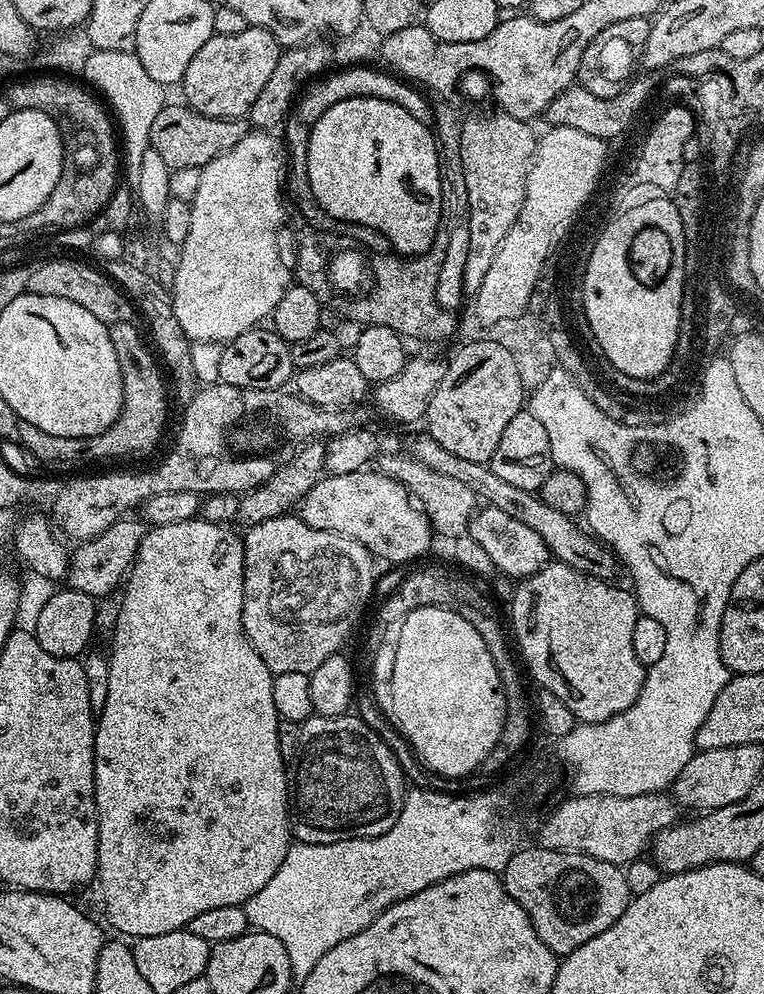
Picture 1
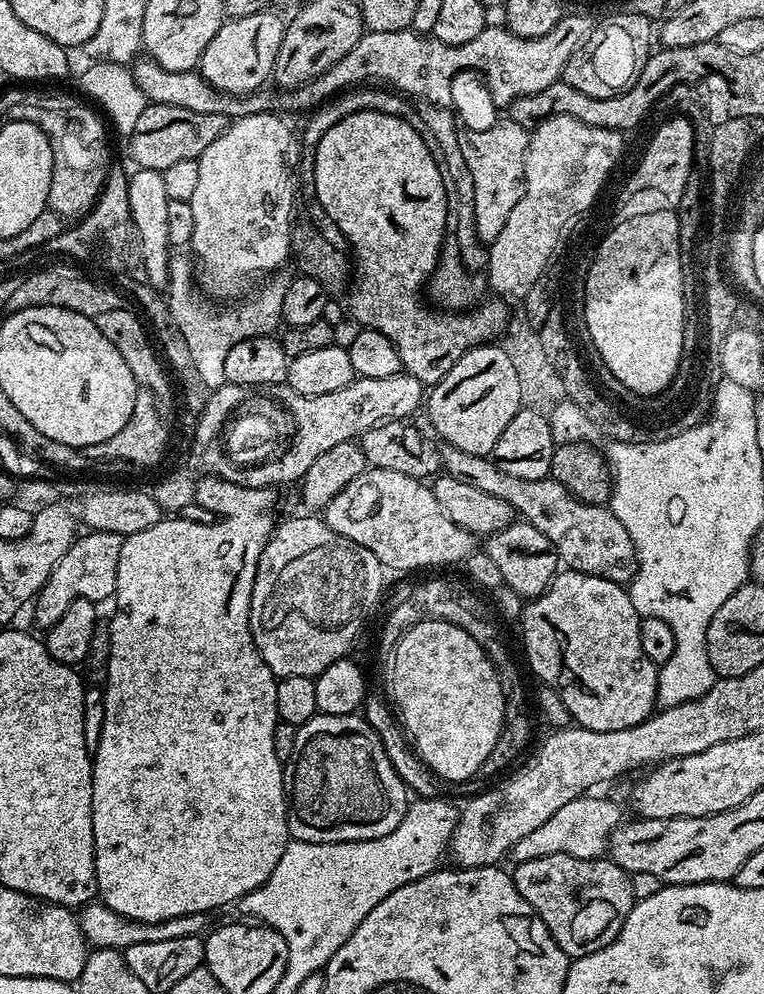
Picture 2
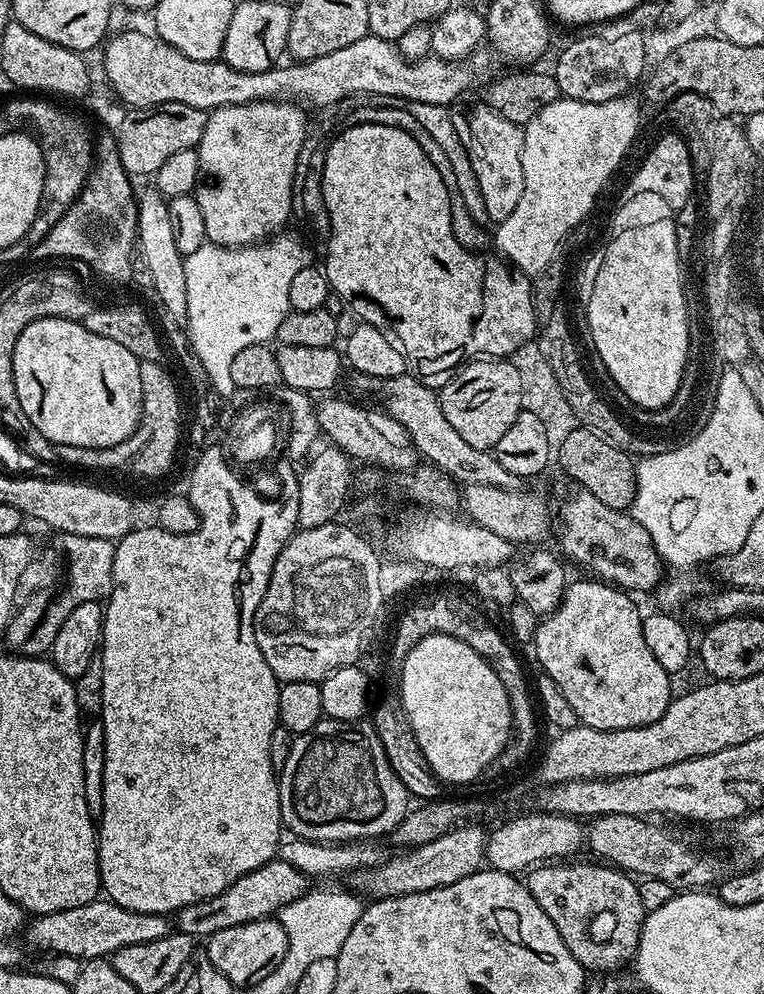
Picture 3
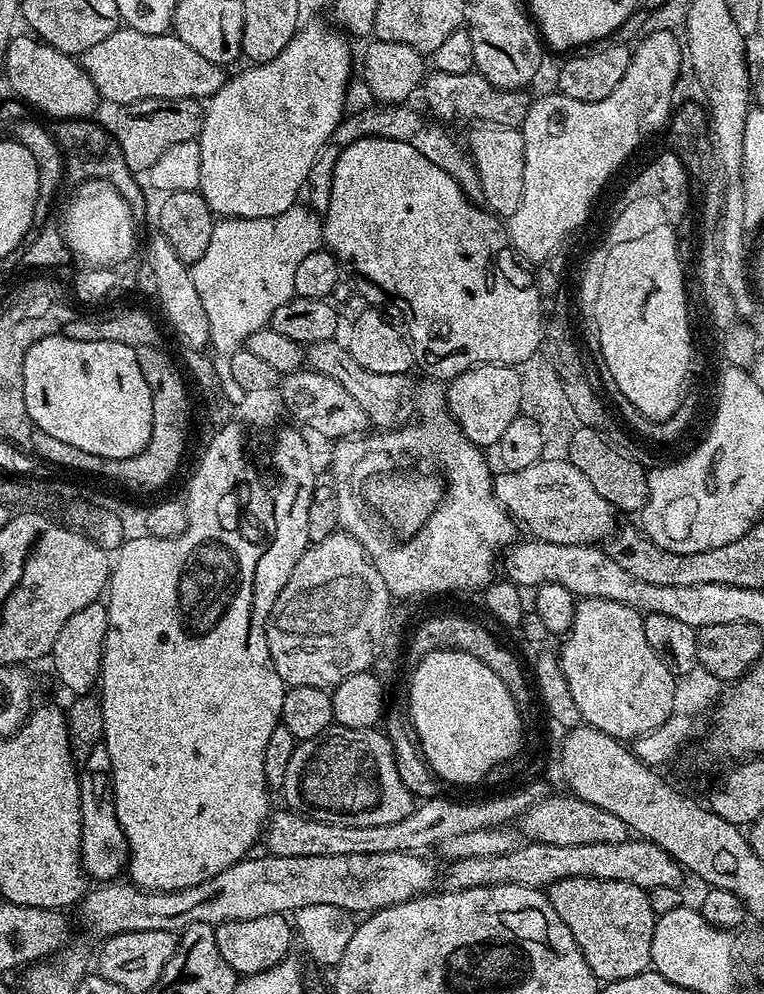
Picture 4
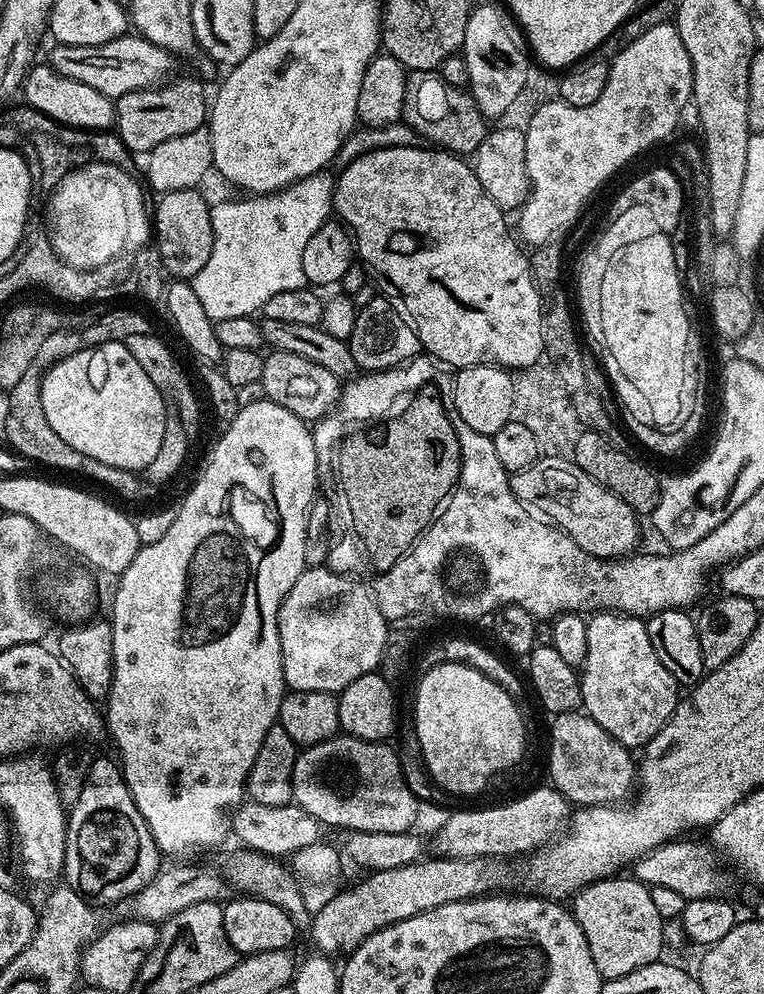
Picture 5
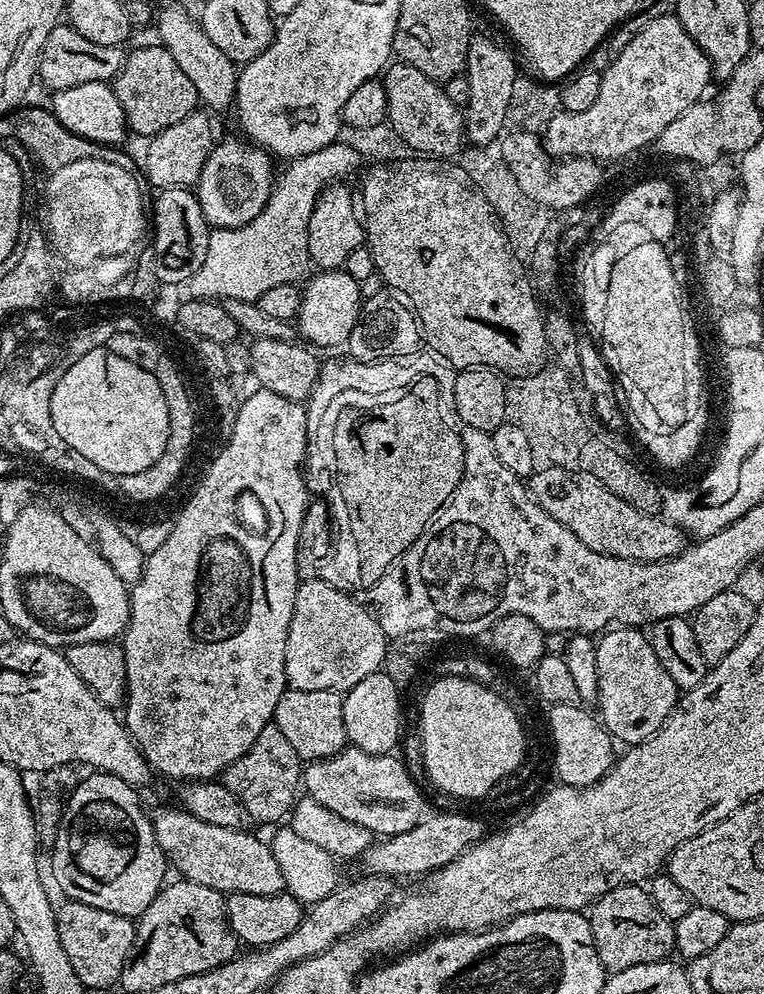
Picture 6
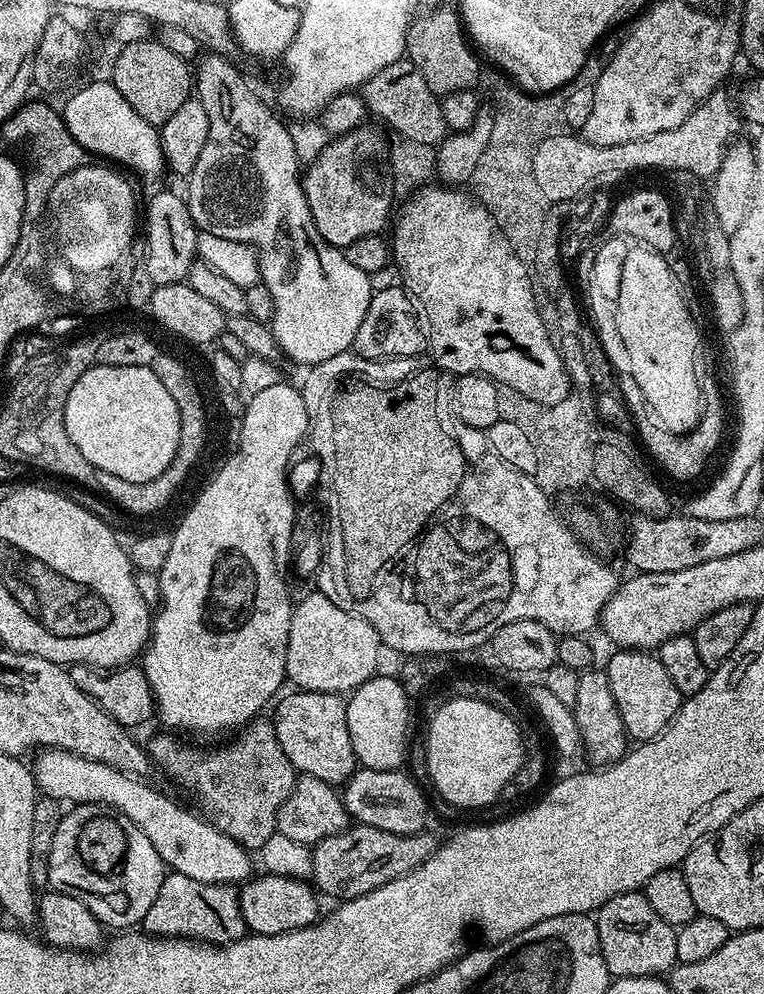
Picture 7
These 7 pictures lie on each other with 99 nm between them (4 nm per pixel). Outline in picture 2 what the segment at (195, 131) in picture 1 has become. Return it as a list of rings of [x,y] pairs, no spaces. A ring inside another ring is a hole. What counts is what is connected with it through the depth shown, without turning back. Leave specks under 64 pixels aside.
[[[149,103],[138,117],[126,144],[132,151],[136,168],[164,172],[166,166],[174,166],[177,162],[199,160],[206,146],[223,134],[229,123],[229,117],[222,114],[198,114],[198,110],[186,110],[182,106]]]

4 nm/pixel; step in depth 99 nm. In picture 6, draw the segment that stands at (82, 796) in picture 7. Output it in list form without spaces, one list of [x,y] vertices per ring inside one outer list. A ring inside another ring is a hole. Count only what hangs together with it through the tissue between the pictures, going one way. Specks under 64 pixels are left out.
[[[175,807],[153,811],[150,819],[161,850],[183,879],[225,894],[241,892],[273,896],[285,891],[282,870],[278,870],[278,862],[274,862],[274,854],[265,841],[263,844],[258,837],[240,828],[210,826],[191,816],[183,807]]]

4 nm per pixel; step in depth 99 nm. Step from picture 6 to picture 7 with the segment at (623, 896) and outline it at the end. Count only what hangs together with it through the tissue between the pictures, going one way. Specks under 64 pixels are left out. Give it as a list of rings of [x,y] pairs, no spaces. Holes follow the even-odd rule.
[[[643,891],[623,892],[606,902],[595,913],[602,958],[613,977],[668,974],[676,967],[676,929],[654,914]]]

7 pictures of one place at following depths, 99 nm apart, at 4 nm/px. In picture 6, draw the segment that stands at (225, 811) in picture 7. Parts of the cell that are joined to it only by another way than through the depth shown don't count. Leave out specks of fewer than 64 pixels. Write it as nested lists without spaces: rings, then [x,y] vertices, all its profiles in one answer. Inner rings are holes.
[[[273,722],[262,730],[262,734],[258,734],[252,749],[223,772],[222,783],[232,791],[247,819],[249,816],[260,824],[276,826],[296,805],[298,793],[302,788],[302,761],[294,746],[290,746],[290,741]]]

